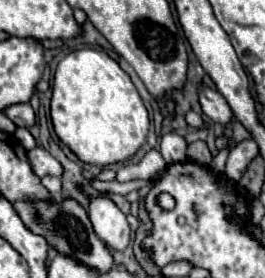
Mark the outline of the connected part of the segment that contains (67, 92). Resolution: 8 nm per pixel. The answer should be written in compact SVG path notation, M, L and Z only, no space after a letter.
M82 48L62 58L52 84L50 116L58 138L82 160L108 166L130 160L148 136L148 110L130 76L102 50Z

